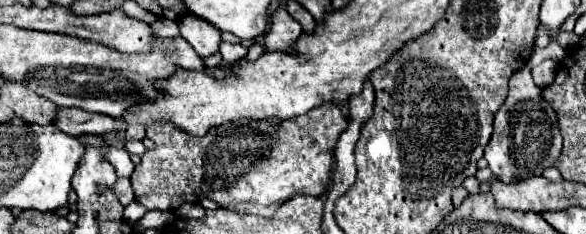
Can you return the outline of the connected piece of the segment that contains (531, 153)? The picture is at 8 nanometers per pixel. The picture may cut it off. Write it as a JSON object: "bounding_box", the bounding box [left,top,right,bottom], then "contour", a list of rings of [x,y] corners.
{"bounding_box":[485,67,561,183],"contour":[[[523,67],[509,79],[509,95],[501,109],[495,113],[493,135],[485,147],[485,159],[493,175],[503,183],[531,179],[541,175],[543,169],[553,167],[561,153],[561,131],[555,121],[555,111],[543,101],[541,89],[533,83],[531,69]]]}

